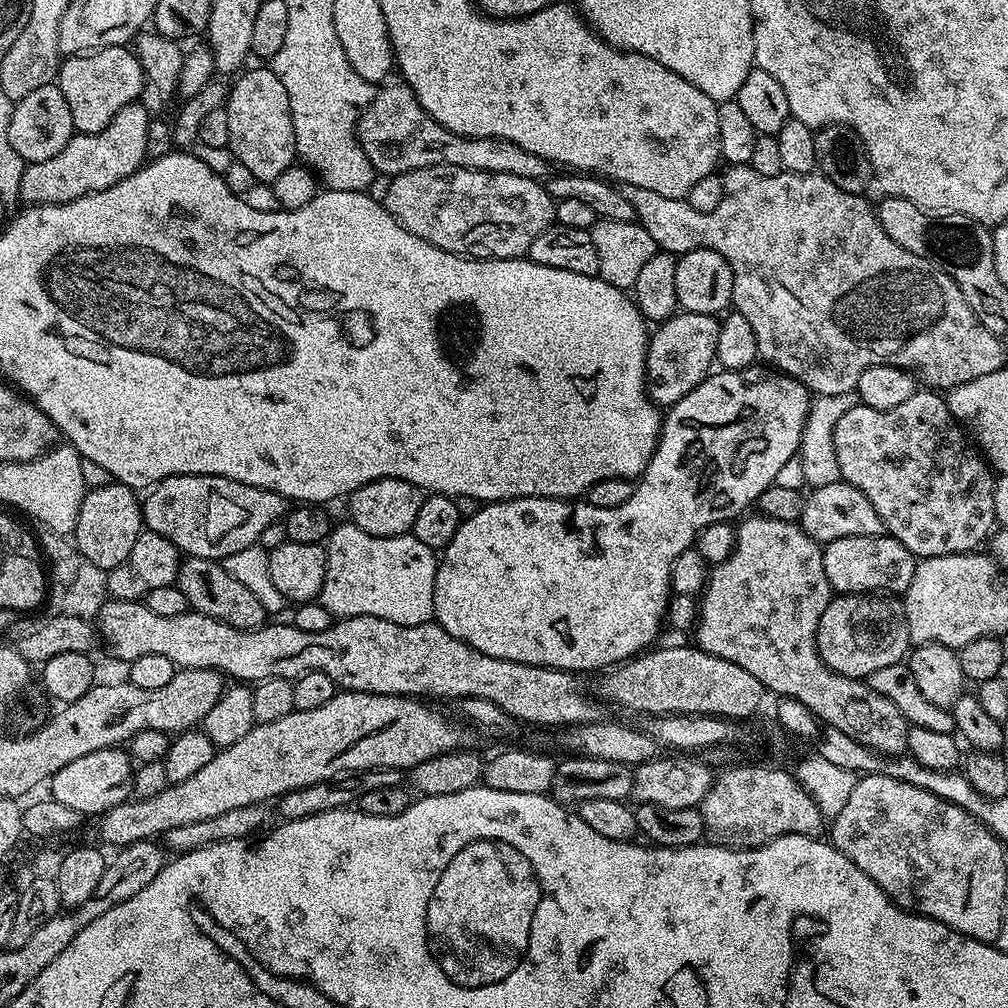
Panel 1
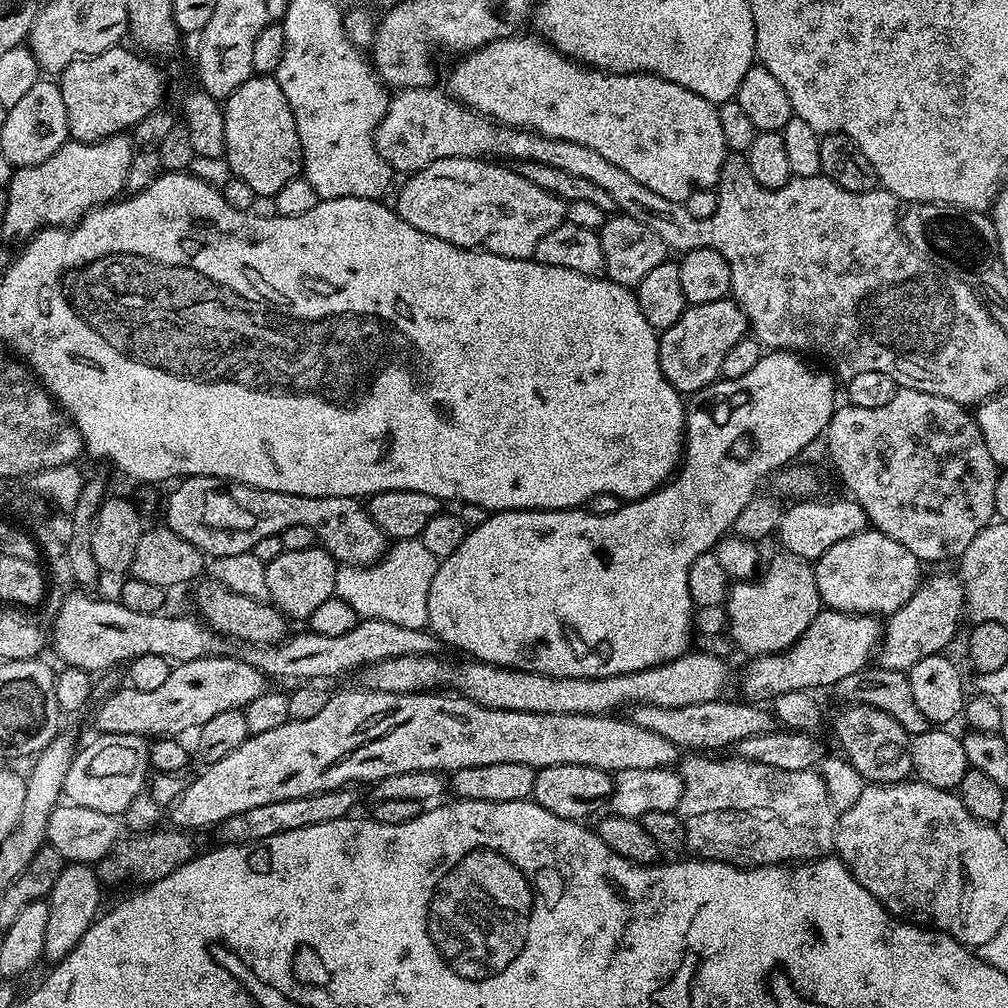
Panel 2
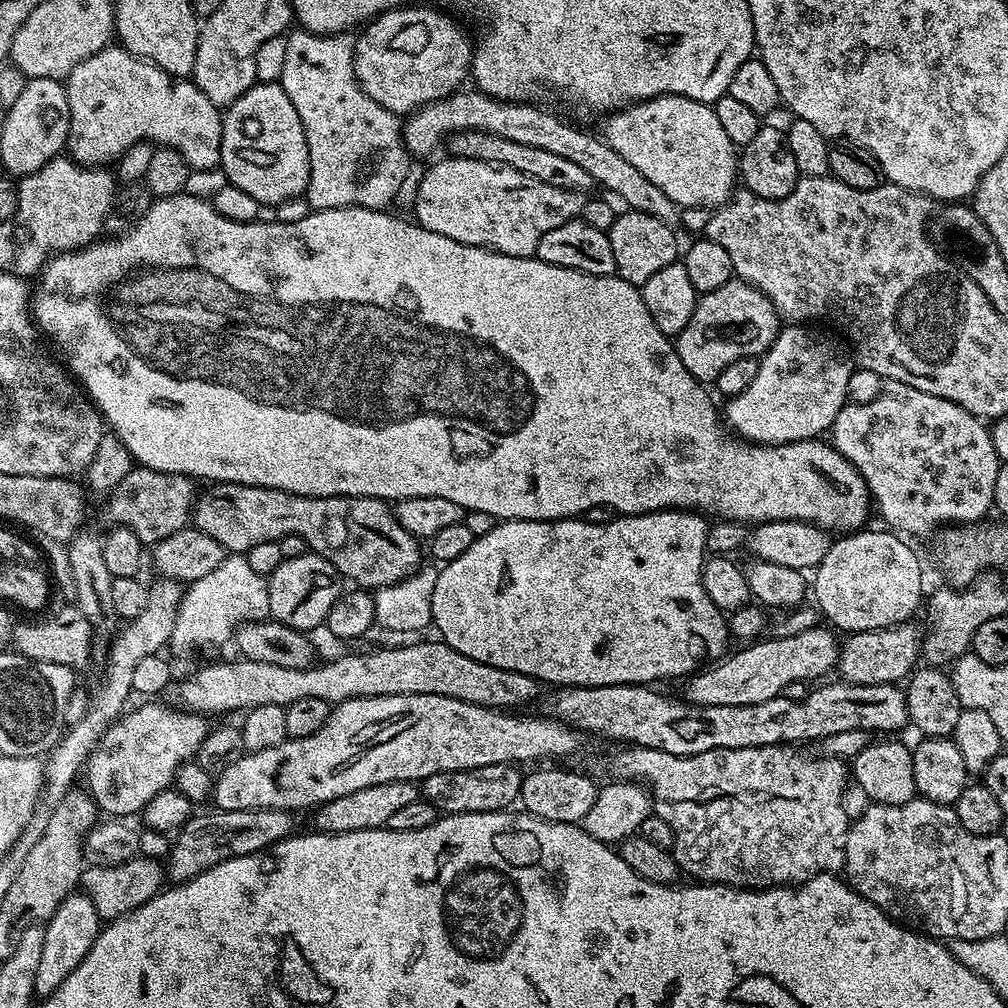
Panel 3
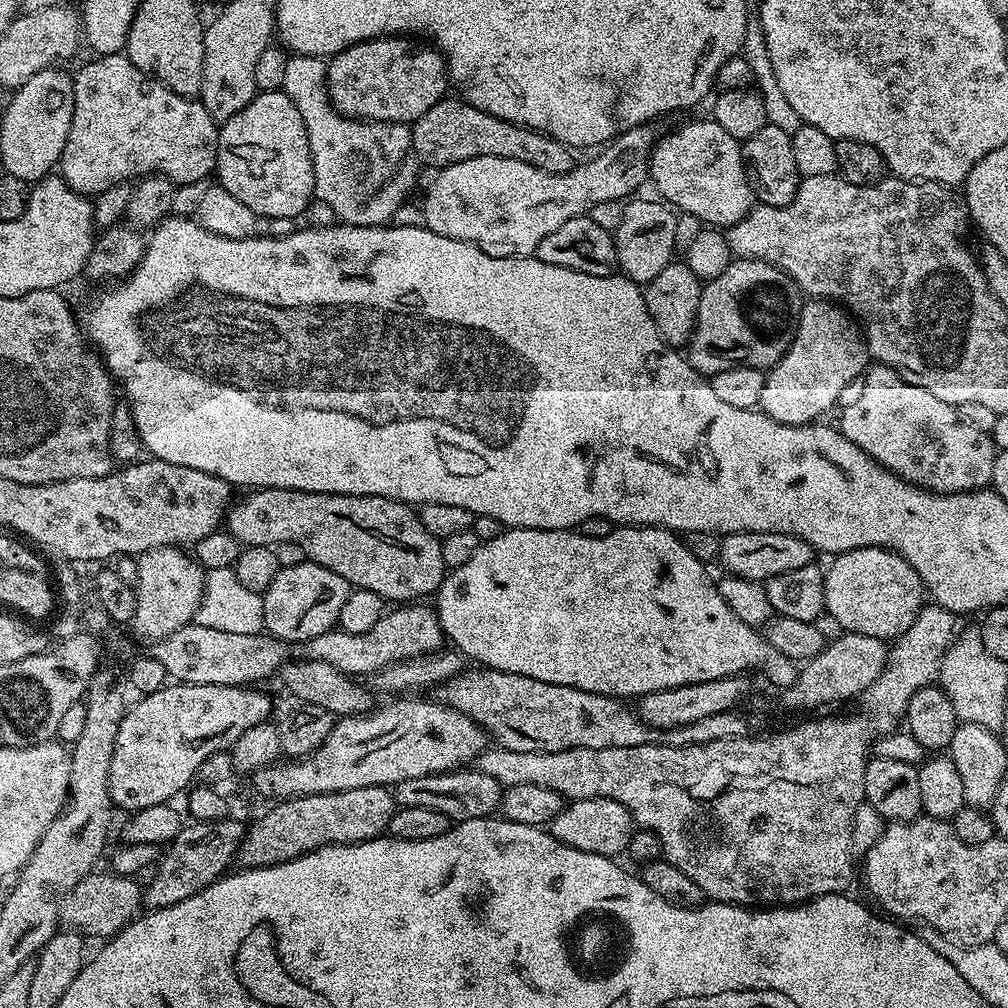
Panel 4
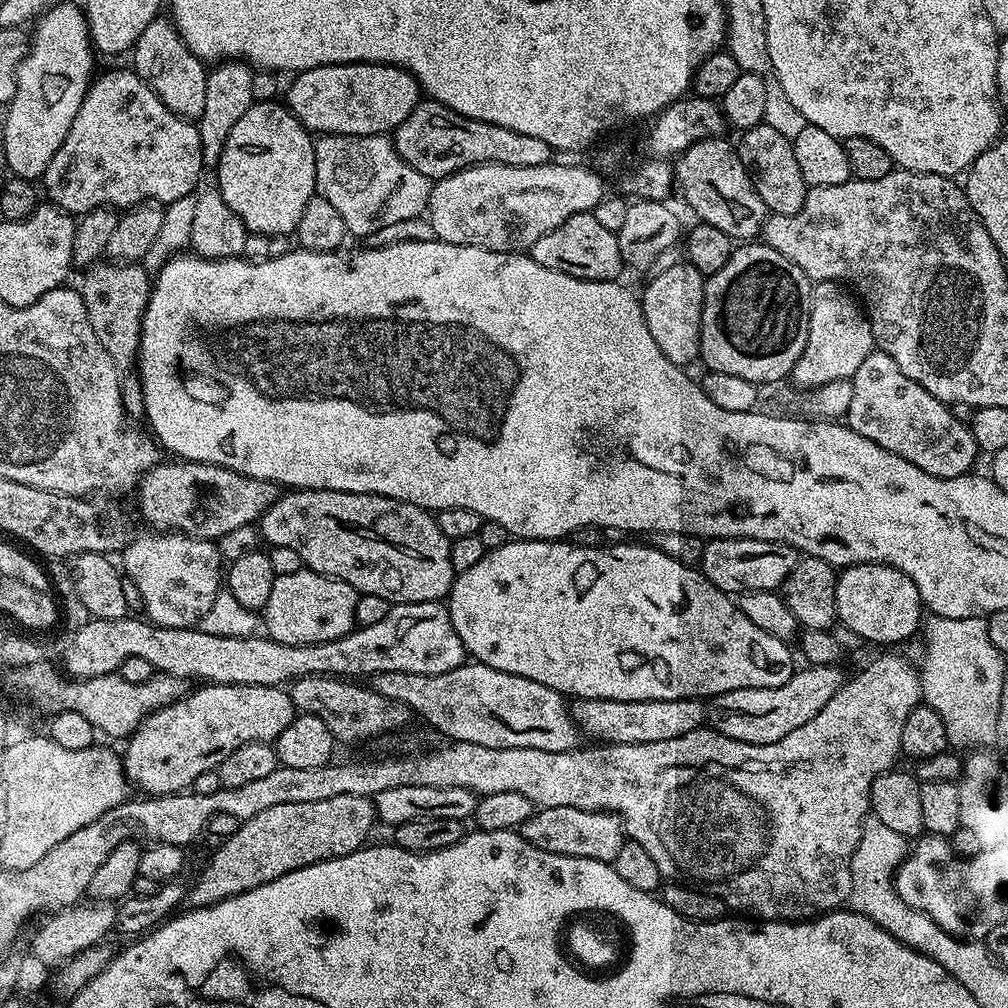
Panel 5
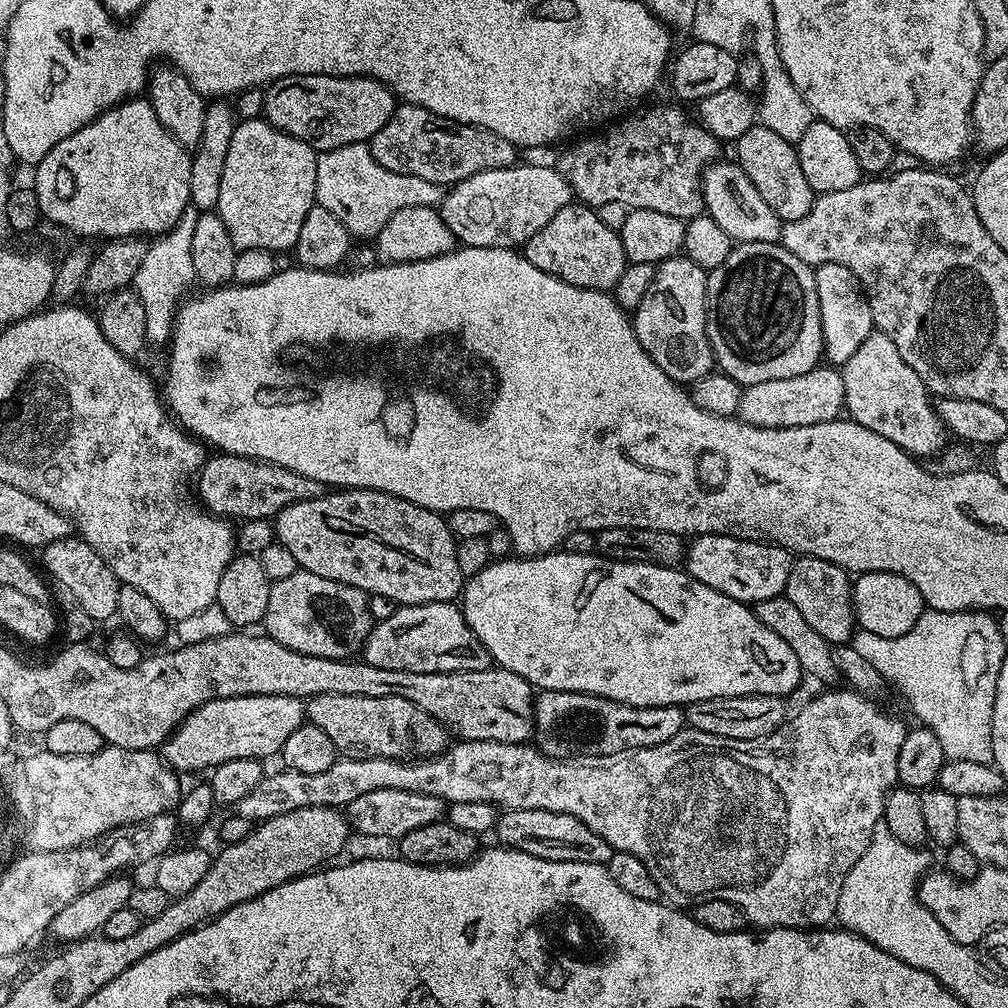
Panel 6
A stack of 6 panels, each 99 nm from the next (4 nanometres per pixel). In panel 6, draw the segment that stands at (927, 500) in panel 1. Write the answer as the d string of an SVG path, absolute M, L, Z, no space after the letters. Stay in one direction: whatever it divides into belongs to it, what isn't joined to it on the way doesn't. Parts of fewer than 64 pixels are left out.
M873 330L839 369L839 374L844 387L844 407L855 424L882 434L882 438L890 438L894 446L917 458L936 458L945 451L950 433L938 418L933 397L922 378L902 362L898 346L894 346L886 334Z

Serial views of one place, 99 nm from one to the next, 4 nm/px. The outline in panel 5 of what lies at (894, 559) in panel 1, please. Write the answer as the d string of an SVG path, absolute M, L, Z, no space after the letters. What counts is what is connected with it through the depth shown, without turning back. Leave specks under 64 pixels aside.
M849 564L836 577L836 618L843 627L849 628L854 634L860 636L861 641L880 646L900 646L903 640L908 640L912 635L917 635L921 627L920 612L922 605L918 586L902 574L902 570L894 570L889 564Z

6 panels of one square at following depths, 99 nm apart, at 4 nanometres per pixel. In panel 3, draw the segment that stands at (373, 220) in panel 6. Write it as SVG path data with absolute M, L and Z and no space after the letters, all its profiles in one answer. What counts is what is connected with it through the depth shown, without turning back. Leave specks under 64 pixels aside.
M292 30L287 33L288 41L286 42L286 66L282 69L282 78L278 81L282 90L286 90L286 98L294 102L294 110L298 110L298 119L302 122L302 130L306 134L306 150L310 150L310 182L306 193L308 208L319 210L321 208L379 208L381 210L389 207L388 203L395 198L400 192L400 187L404 184L404 179L408 176L408 160L410 153L404 146L402 139L402 120L397 113L386 110L370 98L361 90L356 82L356 71L354 70L354 58L356 50L354 40L348 32L338 32L335 36L319 36L313 32L303 30Z

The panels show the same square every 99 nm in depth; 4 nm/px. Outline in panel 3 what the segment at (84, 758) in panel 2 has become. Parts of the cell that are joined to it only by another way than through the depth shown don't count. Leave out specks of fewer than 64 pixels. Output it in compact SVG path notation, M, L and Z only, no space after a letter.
M144 702L141 708L133 707L131 710L125 711L124 715L120 717L116 723L108 727L108 731L104 733L104 737L100 739L100 743L92 749L91 755L88 758L86 765L86 776L88 772L88 784L86 783L86 791L92 795L92 800L96 804L97 809L101 813L107 814L112 818L128 818L124 816L132 816L135 814L143 813L146 802L150 802L150 798L154 798L154 794L158 794L162 790L173 787L176 779L176 772L184 764L189 763L195 757L196 752L202 746L202 742L207 738L210 731L210 724L207 724L205 717L199 712L190 712L181 710L179 707L167 708L164 704L156 704L160 702Z

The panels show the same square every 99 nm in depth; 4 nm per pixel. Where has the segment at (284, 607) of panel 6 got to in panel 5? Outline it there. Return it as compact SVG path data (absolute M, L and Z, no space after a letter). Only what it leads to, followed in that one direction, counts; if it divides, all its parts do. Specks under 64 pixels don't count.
M309 568L276 578L262 609L262 628L271 639L283 644L313 644L342 638L357 627L357 591L341 580L320 576Z

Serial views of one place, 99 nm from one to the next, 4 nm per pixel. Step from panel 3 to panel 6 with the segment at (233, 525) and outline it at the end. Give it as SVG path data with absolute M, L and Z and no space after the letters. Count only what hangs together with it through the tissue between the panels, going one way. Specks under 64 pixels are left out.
M349 488L347 490L328 490L324 495L313 500L303 500L294 502L286 506L274 518L274 527L276 529L276 539L290 554L294 554L297 565L303 571L310 574L318 574L318 578L330 578L334 582L342 582L346 586L354 586L367 592L369 596L381 596L390 598L397 606L405 604L446 604L455 601L461 595L462 589L466 583L466 577L458 570L458 558L456 557L457 539L452 531L448 529L447 519L439 512L431 512L422 506L418 506L409 500L398 498L394 494L386 494L378 490L369 488Z

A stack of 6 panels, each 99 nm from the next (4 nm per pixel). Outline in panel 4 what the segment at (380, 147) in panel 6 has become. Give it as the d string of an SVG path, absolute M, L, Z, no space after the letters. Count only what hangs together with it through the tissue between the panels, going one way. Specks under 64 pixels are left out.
M463 98L439 100L411 125L411 129L412 149L416 152L417 161L421 165L429 164L432 170L445 168L454 162L466 162L466 158L487 156L514 158L550 174L566 174L574 166L574 152L568 145L547 136L545 132L535 132L523 124L486 114Z

